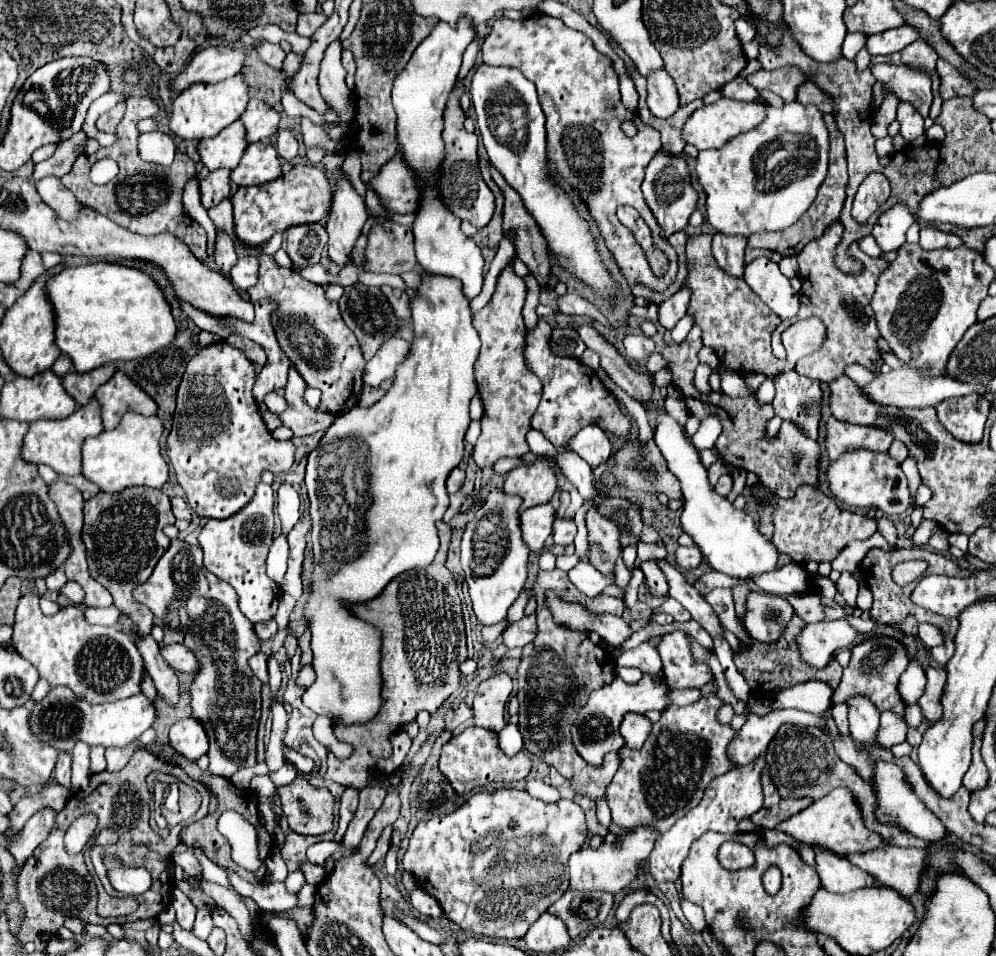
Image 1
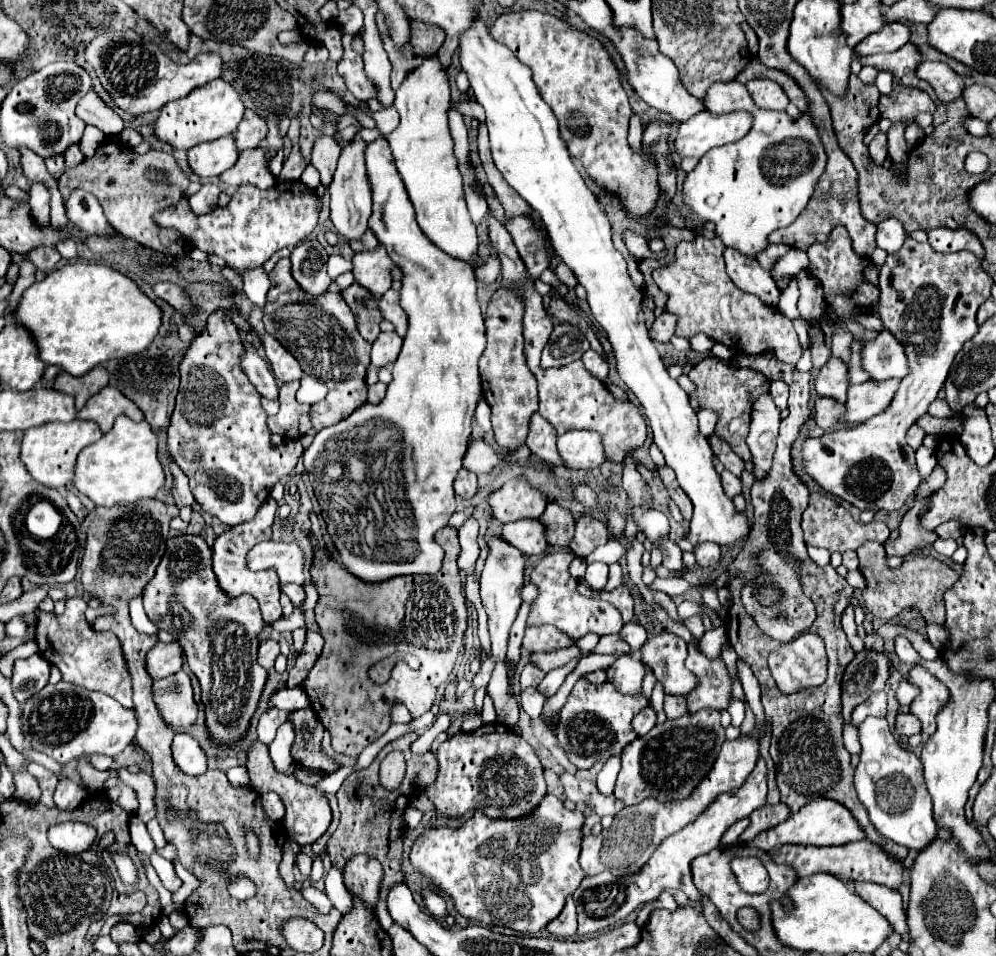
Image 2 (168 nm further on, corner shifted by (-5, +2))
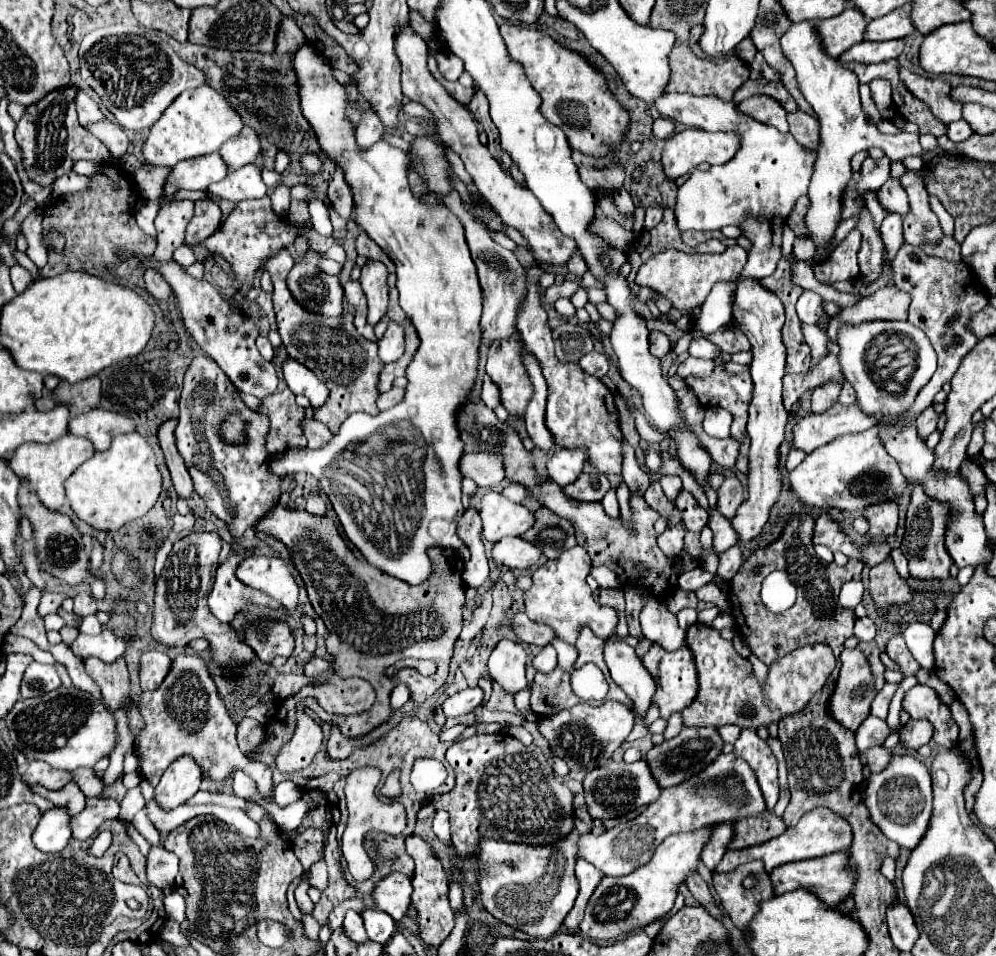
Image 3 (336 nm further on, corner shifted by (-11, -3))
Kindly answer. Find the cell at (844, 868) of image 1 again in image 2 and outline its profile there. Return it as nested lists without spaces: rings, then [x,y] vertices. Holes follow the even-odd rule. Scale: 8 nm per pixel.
[[[859,883],[855,885],[855,893],[861,895],[869,905],[873,905],[899,935],[907,935],[907,915],[903,911],[901,895],[895,889],[887,889],[875,883]]]

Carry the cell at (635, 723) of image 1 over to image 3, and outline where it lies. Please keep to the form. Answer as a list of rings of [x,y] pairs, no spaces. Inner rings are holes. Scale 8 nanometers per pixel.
[[[615,638],[615,642],[605,642],[605,662],[609,666],[613,682],[631,698],[635,714],[645,720],[655,694],[655,682],[649,670],[645,670],[641,658],[635,654],[633,646],[625,640]]]

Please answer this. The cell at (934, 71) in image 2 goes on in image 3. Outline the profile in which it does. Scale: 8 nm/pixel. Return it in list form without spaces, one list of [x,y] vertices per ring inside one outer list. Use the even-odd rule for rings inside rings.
[[[905,68],[899,70],[901,80],[905,82],[905,86],[923,102],[929,104],[929,108],[933,110],[933,114],[945,122],[951,124],[955,120],[961,120],[961,108],[963,104],[951,98],[951,84],[939,78],[923,78],[919,74],[913,74]]]

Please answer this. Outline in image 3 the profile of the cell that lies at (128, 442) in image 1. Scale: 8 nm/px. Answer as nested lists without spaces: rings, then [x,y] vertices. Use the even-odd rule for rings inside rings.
[[[119,434],[111,448],[83,462],[65,482],[65,492],[75,514],[99,530],[117,530],[145,516],[161,494],[161,472],[149,442],[137,434]]]

